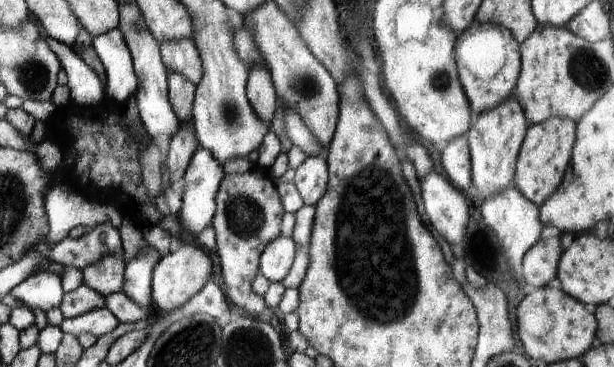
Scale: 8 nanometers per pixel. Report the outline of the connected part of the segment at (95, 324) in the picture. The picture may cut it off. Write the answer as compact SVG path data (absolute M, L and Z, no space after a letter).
M102 307L102 309L96 309L96 311L92 309L92 311L74 319L65 318L59 327L63 333L69 333L74 337L78 337L82 333L91 333L96 337L102 337L109 331L114 331L118 322L118 319L110 313L107 307Z

